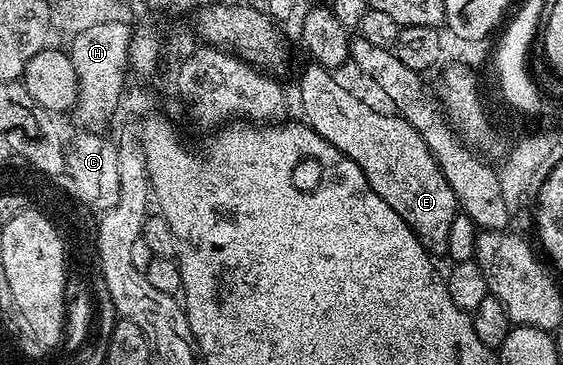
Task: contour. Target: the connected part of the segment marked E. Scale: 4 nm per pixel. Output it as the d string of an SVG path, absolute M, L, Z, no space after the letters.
M313 61L306 65L299 78L302 121L363 170L371 190L409 224L429 254L437 258L446 255L449 229L459 213L458 202L420 133L398 113L382 114L369 103L362 102L353 91L346 90L327 67Z

